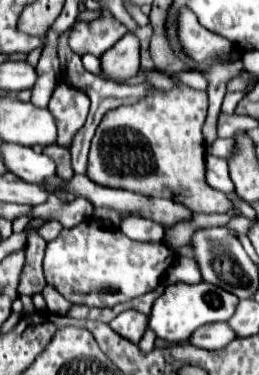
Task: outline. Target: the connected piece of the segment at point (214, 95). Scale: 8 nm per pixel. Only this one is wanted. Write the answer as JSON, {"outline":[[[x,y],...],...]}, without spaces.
{"outline":[[[234,62],[234,64],[212,64],[206,70],[202,70],[202,76],[208,82],[208,112],[206,121],[202,128],[202,134],[205,144],[208,146],[217,135],[217,119],[221,110],[222,98],[226,94],[226,82],[232,80],[234,76],[238,76],[238,72],[242,72],[242,62]]]}

